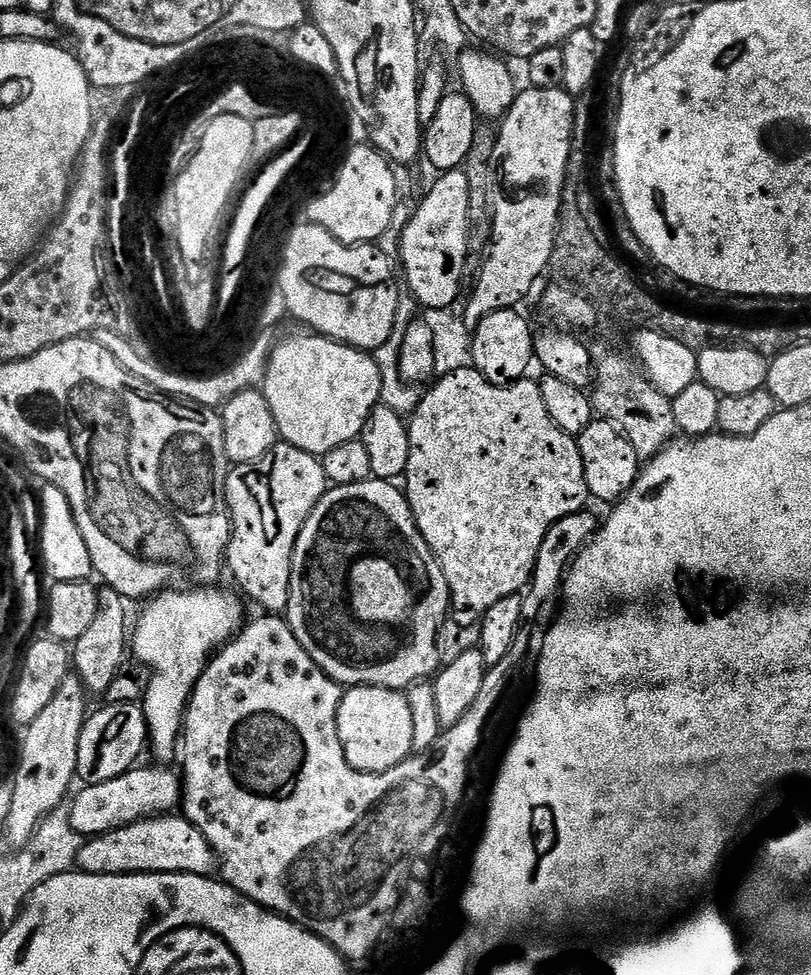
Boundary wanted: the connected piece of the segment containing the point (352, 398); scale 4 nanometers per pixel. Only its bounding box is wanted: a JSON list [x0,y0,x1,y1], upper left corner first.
[262,334,370,458]

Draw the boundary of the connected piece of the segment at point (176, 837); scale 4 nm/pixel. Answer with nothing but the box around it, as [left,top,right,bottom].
[75,814,216,877]

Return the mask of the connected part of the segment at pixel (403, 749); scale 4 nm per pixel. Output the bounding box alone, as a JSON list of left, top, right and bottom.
[336,684,414,772]

